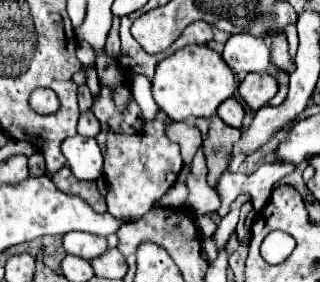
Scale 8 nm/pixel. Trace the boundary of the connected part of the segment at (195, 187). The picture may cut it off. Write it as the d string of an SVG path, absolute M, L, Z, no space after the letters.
M200 146L190 163L190 173L186 179L186 185L189 189L186 207L194 215L214 212L220 205L220 199L218 199L216 191L206 182L205 173L203 173L203 171L206 171L206 167L205 156L202 146Z

